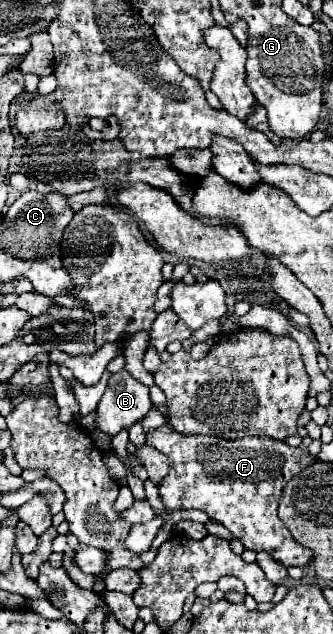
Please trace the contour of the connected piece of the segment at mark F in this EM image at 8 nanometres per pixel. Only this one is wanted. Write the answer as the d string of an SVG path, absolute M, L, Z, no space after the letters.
M167 424L149 430L145 444L157 448L171 460L171 470L159 486L159 496L163 504L169 510L203 510L207 516L219 524L223 524L247 550L255 552L269 552L275 560L279 560L285 566L305 566L313 560L313 550L301 546L287 526L277 516L277 506L283 494L285 484L297 476L303 468L317 462L317 458L307 448L291 448L285 442L277 442L273 438L257 438L247 436L241 440L223 440L217 436L205 436L205 434L179 434Z

